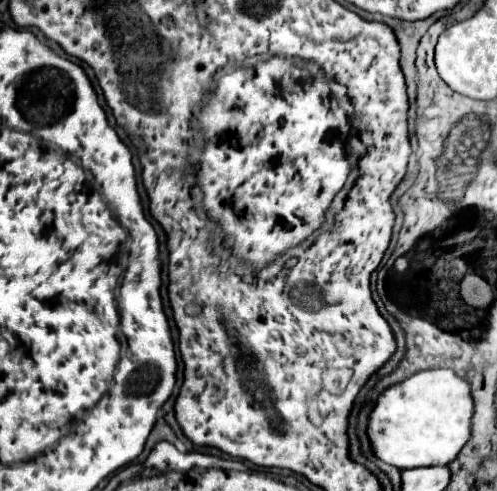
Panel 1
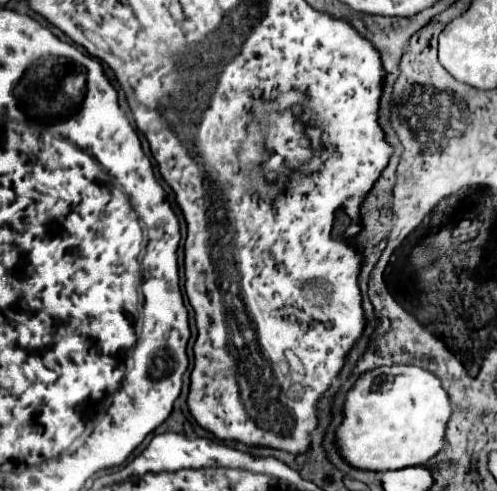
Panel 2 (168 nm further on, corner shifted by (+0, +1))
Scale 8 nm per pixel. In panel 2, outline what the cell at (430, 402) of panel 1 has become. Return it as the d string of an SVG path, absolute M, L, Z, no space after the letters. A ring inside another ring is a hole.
M389 365L363 373L347 391L343 403L343 421L335 429L335 445L339 455L355 469L389 471L427 463L443 447L443 429L451 417L451 403L441 381L427 369L415 365Z

